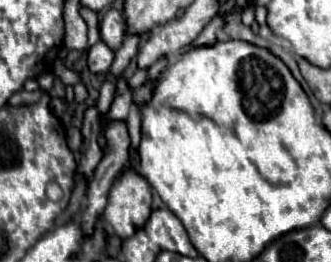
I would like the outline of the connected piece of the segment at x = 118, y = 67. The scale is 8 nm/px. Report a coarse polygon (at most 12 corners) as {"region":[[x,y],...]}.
{"region":[[127,36],[115,52],[109,74],[121,76],[137,54],[139,36]]}

